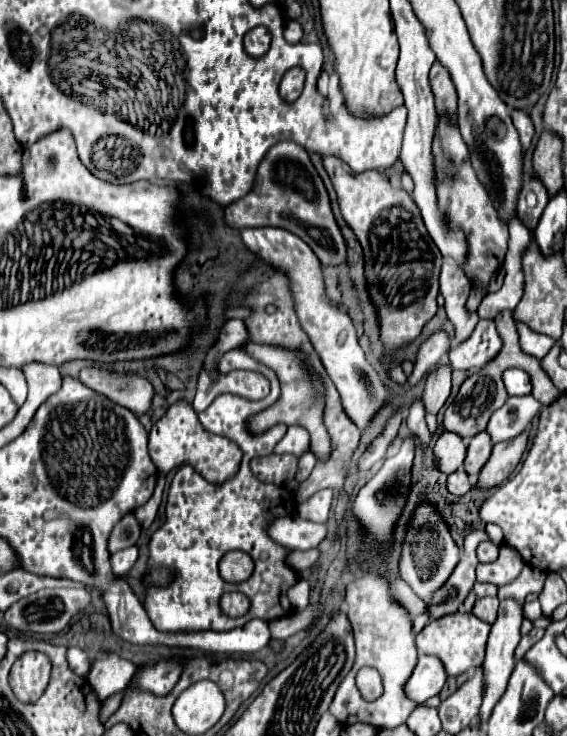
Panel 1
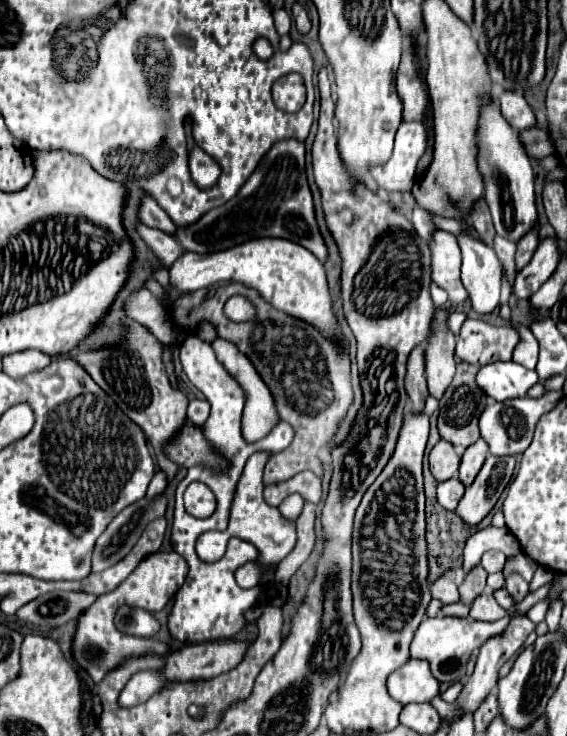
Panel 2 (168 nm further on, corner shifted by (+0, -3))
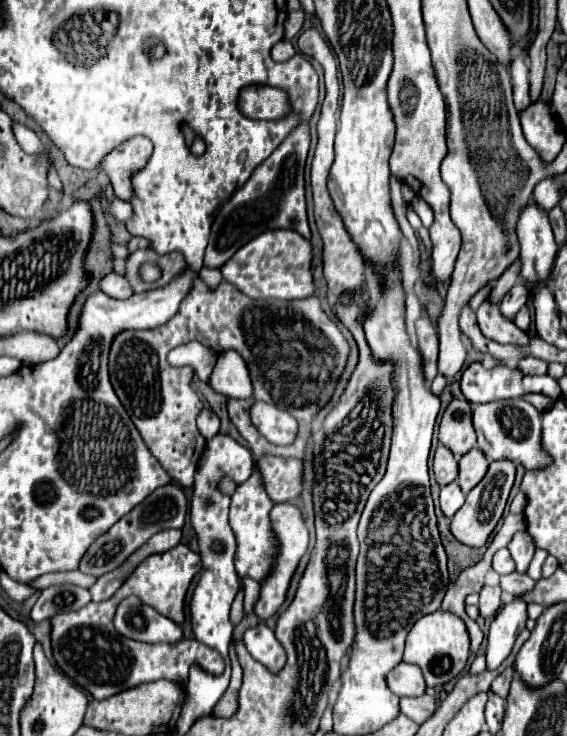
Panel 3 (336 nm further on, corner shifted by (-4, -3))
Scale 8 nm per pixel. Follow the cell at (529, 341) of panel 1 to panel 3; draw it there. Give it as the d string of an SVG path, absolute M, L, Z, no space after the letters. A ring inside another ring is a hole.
M526 358L518 364L518 368L526 374L546 374L548 364L544 360L536 360L536 358Z

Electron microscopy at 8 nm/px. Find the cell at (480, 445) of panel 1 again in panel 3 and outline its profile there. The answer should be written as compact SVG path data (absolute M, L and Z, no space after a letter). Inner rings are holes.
M472 448L468 454L460 458L460 474L458 474L458 484L464 494L468 494L486 474L488 470L488 458L482 450Z

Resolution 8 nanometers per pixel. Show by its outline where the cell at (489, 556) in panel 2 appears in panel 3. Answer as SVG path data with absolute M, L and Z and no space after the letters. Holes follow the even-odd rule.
M500 548L500 550L494 554L492 568L494 568L498 574L510 574L510 572L514 572L514 560L512 560L508 548Z

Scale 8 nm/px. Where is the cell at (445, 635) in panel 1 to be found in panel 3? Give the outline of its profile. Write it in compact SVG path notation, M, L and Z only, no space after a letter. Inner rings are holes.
M444 610L426 614L408 632L404 662L420 666L428 686L440 686L458 678L460 672L466 668L468 656L470 656L470 636L464 620L458 618L456 614L450 614Z

